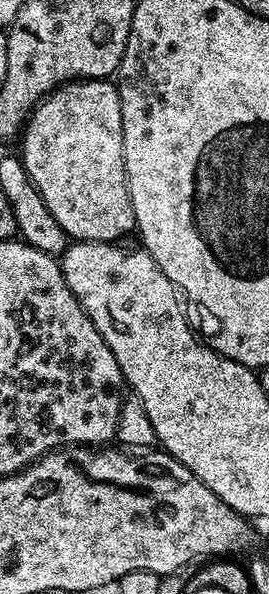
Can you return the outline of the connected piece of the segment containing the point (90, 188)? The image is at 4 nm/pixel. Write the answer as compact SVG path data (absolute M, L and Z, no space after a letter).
M78 79L61 84L33 108L25 131L20 150L22 166L30 174L30 181L40 193L44 205L48 205L52 217L56 217L71 240L114 243L121 235L135 230L122 148L122 106L118 88L113 82L106 79Z

